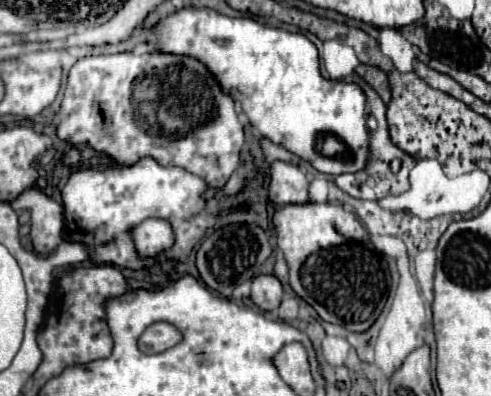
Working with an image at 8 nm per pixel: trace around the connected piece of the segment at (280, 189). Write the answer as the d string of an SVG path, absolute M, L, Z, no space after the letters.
M287 162L271 164L273 202L283 204L305 204L309 200L309 180L299 166Z

